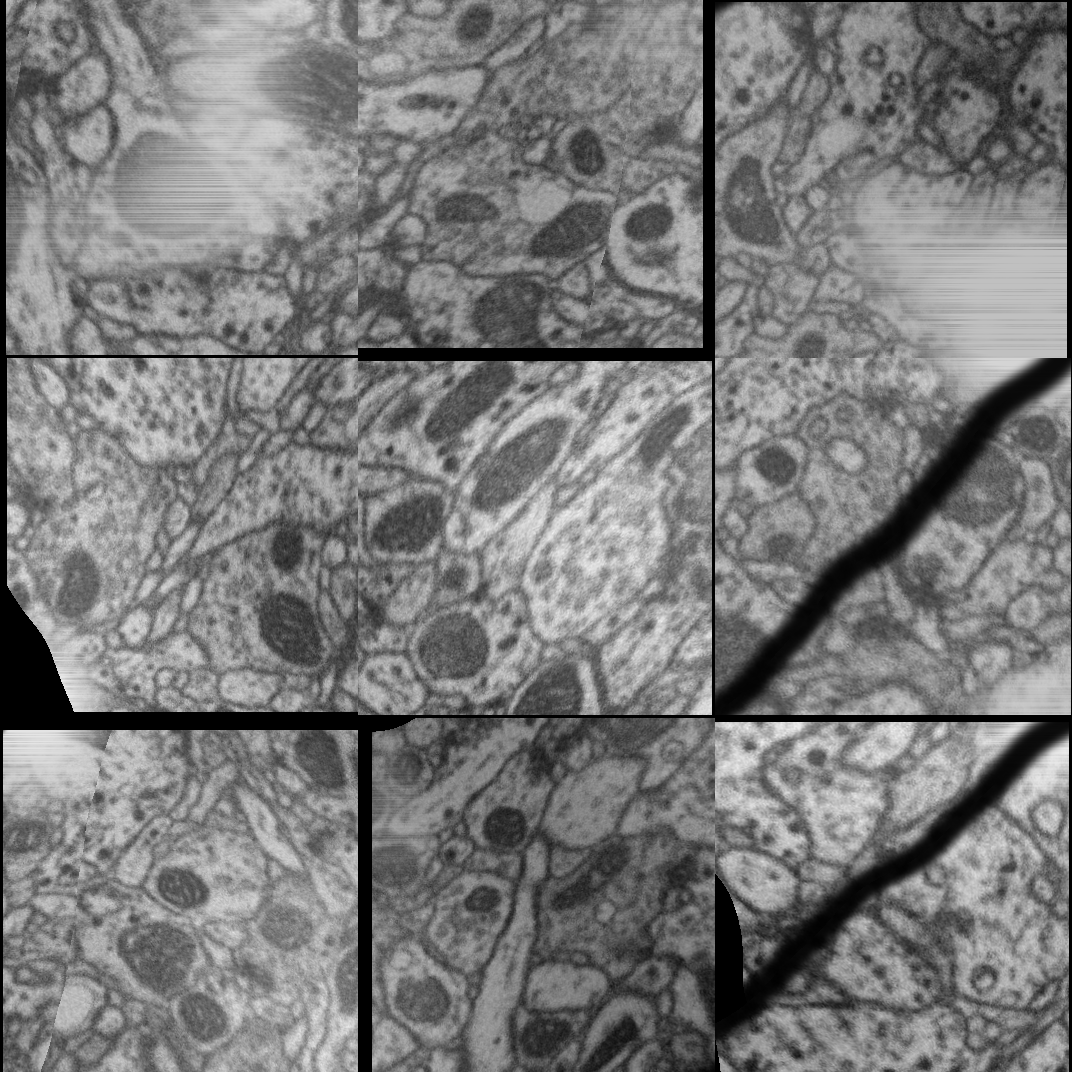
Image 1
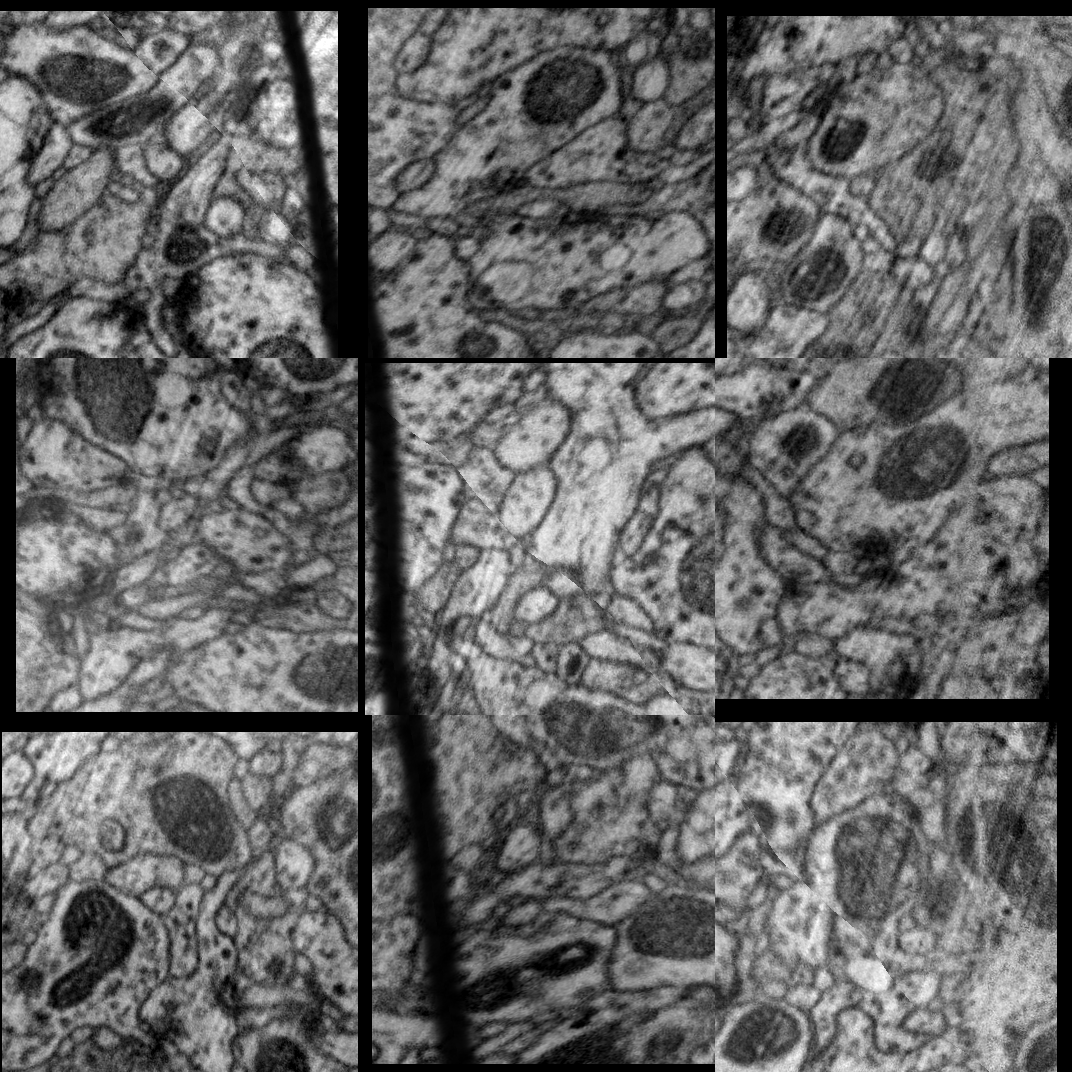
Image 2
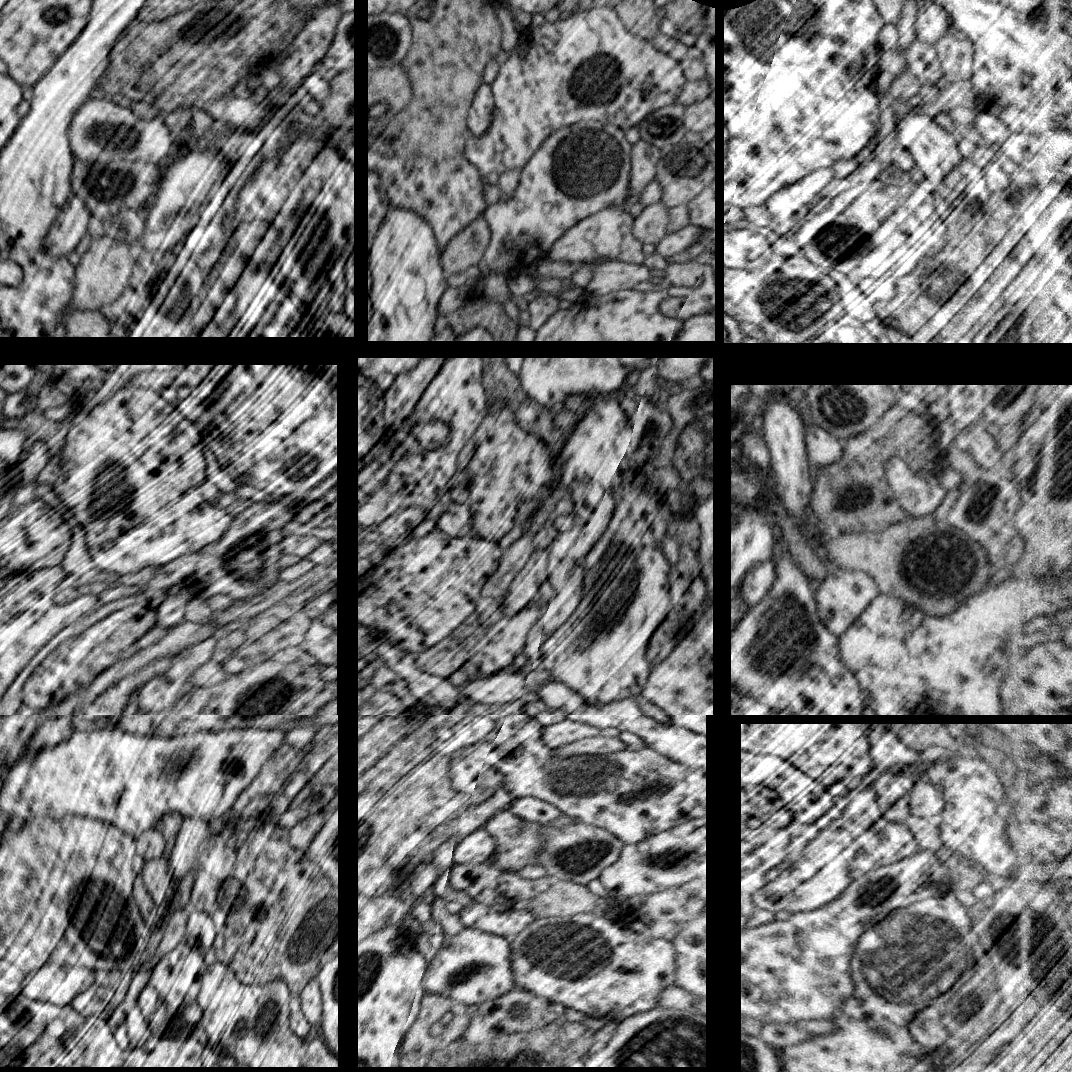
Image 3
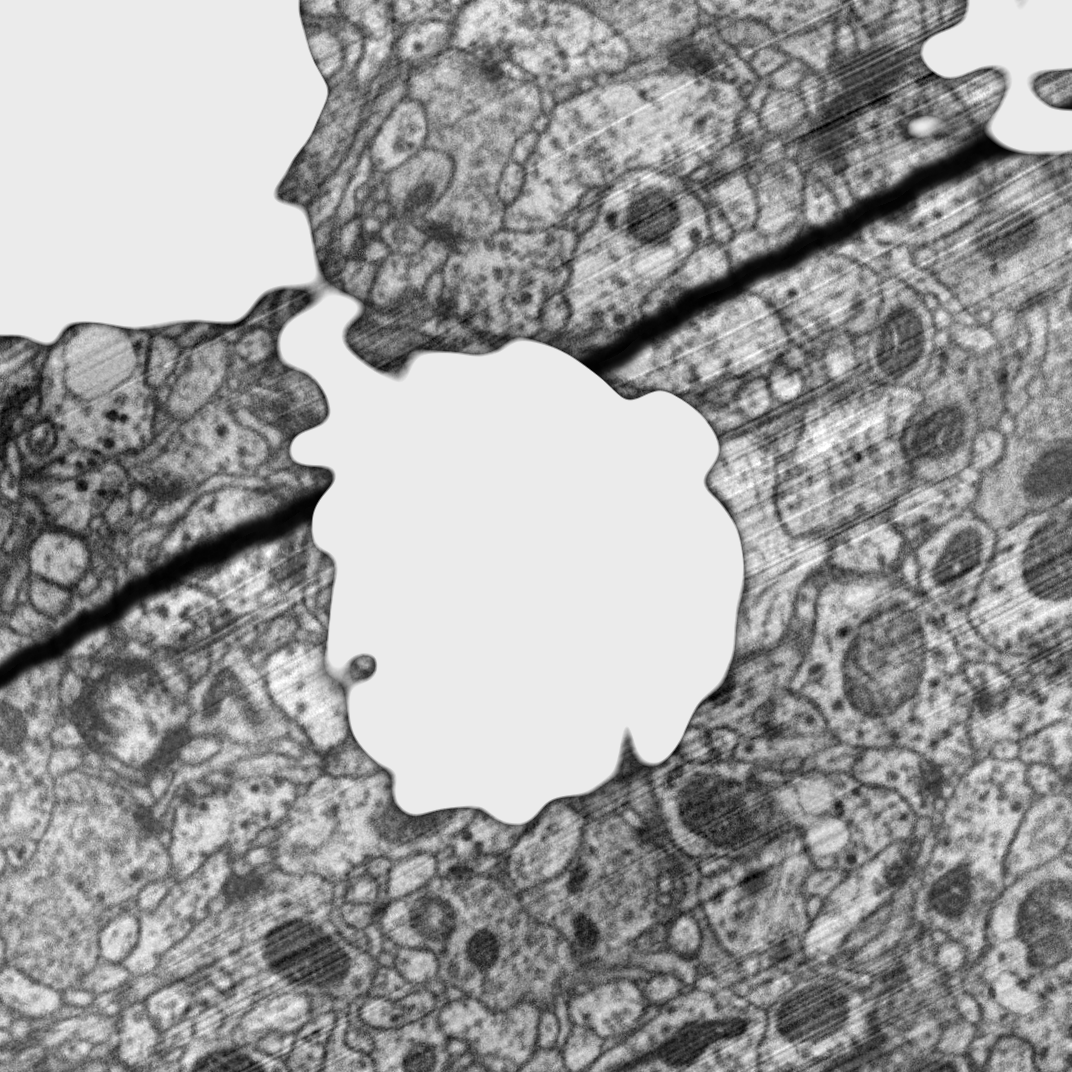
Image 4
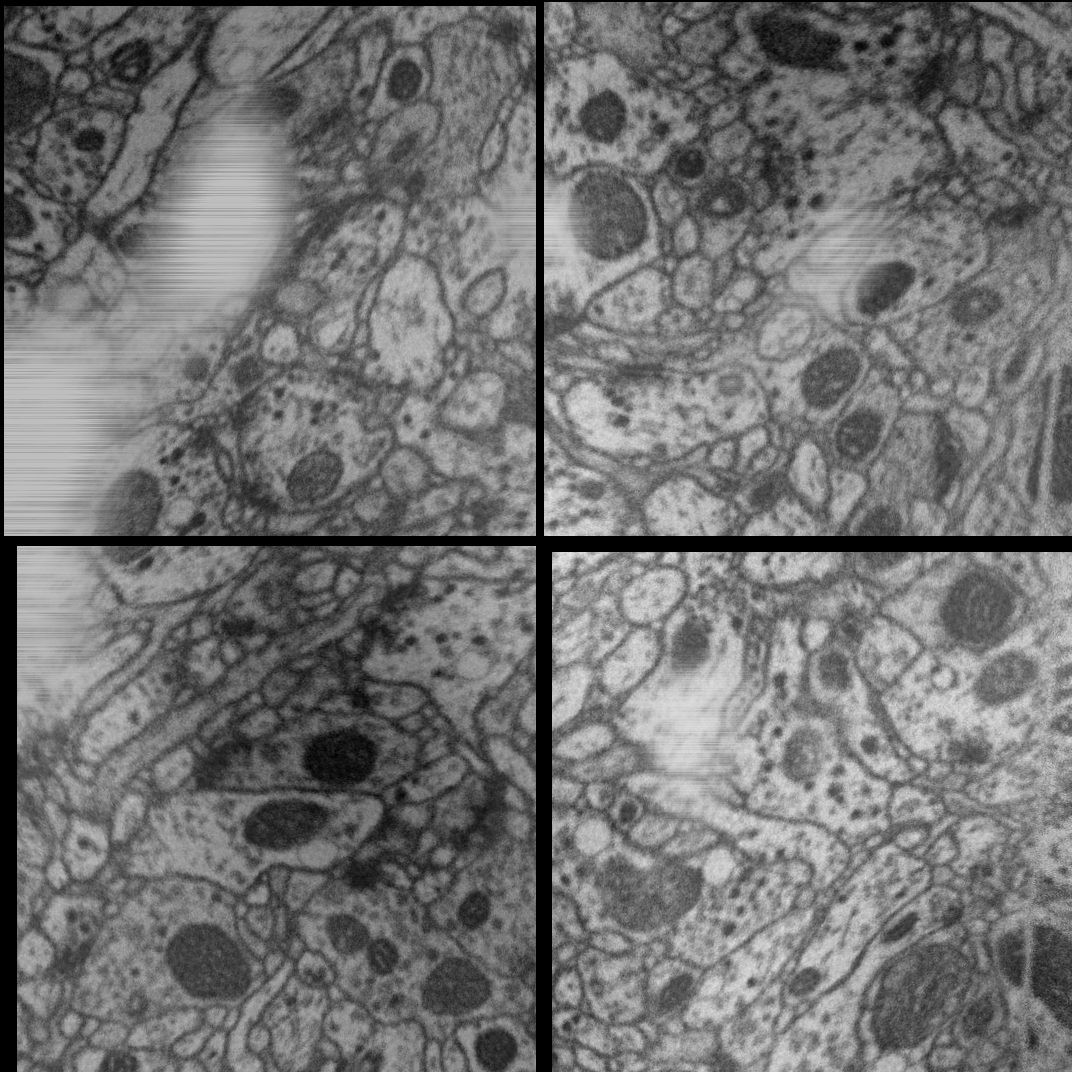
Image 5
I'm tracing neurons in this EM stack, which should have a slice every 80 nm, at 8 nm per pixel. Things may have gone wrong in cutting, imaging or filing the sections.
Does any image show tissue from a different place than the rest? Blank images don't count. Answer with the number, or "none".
none

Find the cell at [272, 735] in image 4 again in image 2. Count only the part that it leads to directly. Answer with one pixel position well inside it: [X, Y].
[142, 534]

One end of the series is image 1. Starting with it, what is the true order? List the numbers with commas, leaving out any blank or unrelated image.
1, 3, 5, 2, 4

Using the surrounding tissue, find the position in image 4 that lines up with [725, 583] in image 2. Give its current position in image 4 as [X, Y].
[924, 701]

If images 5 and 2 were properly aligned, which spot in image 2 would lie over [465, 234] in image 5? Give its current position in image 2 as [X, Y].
[380, 128]

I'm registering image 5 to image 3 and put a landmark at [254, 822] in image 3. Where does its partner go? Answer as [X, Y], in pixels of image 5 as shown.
[367, 876]

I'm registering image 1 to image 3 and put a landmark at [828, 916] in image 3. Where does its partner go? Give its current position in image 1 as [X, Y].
[635, 462]

